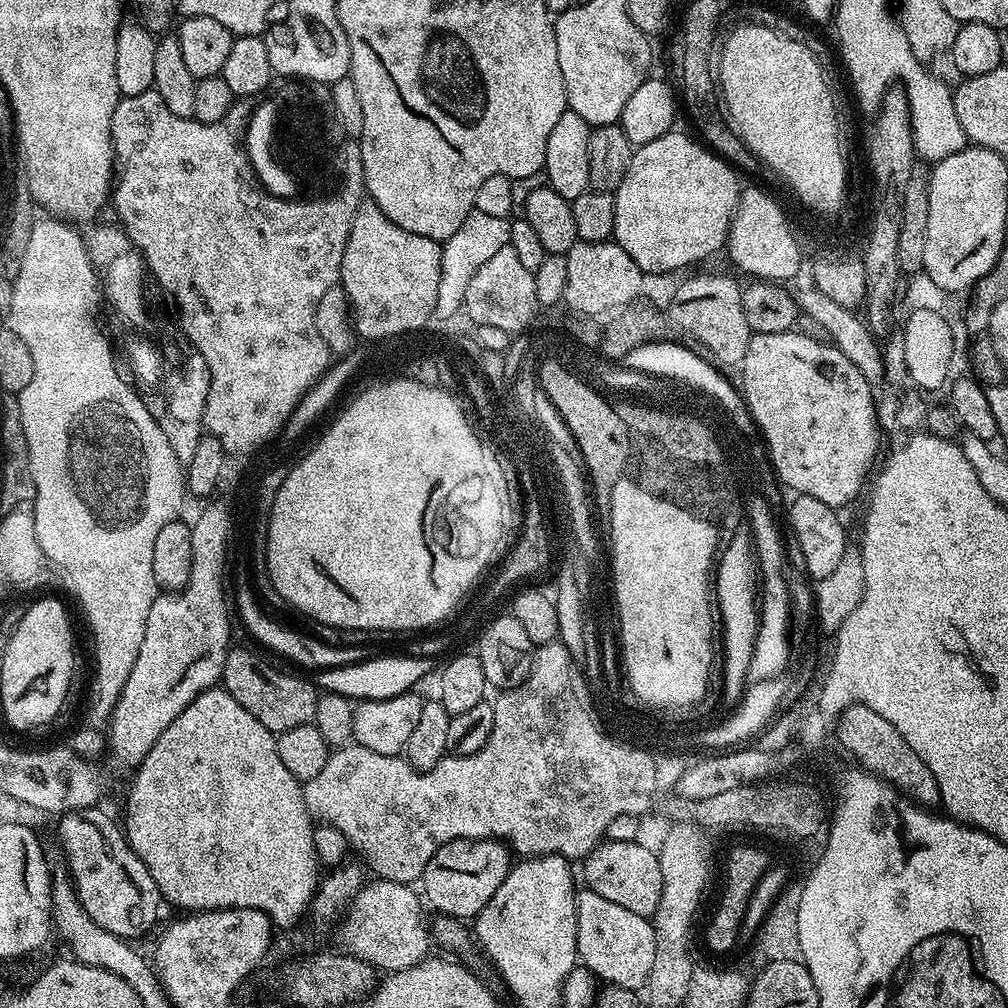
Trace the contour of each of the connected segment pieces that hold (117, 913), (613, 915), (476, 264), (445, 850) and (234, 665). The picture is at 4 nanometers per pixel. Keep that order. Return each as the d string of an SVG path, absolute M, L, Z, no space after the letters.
M99 807L77 808L65 812L59 817L60 840L64 843L64 852L68 855L66 867L68 875L76 885L76 892L80 895L82 906L102 930L110 930L110 934L133 938L148 932L156 924L156 915L162 909L162 901L158 886L154 886L154 878L150 878L150 870L134 854L134 850L122 831L121 825L116 824L104 812L99 812Z
M584 890L576 898L576 940L579 963L587 968L597 981L637 990L647 985L655 950L655 930L649 917L634 914L634 910L626 910L626 906L618 906L618 902L610 902L610 898L604 898L602 894Z
M474 210L468 215L466 222L462 222L462 226L458 226L458 230L454 230L454 234L450 234L450 238L443 241L442 274L435 311L439 319L452 320L456 315L461 315L470 280L478 273L480 266L490 262L490 258L493 258L498 250L509 245L511 229L511 223L507 219L493 218L490 214Z
M455 840L446 842L430 858L422 877L423 895L448 918L471 921L494 898L498 886L508 877L510 852L498 840Z
M233 647L226 658L222 687L234 697L241 706L246 706L258 722L262 722L277 734L290 730L294 726L310 724L316 718L316 698L318 688L315 683L303 680L300 676L291 676L280 668L275 668L268 660L259 656L259 651Z

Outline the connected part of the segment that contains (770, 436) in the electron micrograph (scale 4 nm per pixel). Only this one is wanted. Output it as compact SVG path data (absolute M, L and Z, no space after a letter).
M798 330L791 332L779 332L778 334L755 333L746 350L746 358L743 360L742 369L744 369L744 384L742 383L742 395L748 404L748 409L752 414L755 425L766 445L767 457L771 461L773 473L778 477L779 483L785 484L788 488L793 488L793 493L810 498L818 498L818 502L826 502L832 508L838 508L843 504L851 504L856 500L855 496L859 494L860 487L864 484L864 475L872 468L872 459L876 456L876 446L878 438L882 434L878 427L876 418L876 401L874 399L873 385L868 383L868 379L842 354L836 349L835 344L816 340L812 336L802 334Z

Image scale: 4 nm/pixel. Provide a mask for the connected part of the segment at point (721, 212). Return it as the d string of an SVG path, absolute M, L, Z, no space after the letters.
M679 130L667 132L662 138L654 138L654 142L639 145L633 151L626 178L622 178L614 193L616 213L612 234L615 243L620 244L630 258L634 258L640 271L645 274L688 268L714 255L719 248L721 251L727 245L732 218L736 215L736 207L740 205L742 183L736 175L737 169L727 160L720 159L703 143L695 144Z

